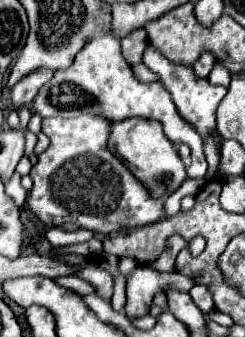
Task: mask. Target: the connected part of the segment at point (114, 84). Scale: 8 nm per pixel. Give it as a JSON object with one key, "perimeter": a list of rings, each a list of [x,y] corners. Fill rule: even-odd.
{"perimeter":[[[102,35],[94,37],[74,59],[74,63],[68,69],[60,69],[54,73],[54,77],[38,91],[32,111],[40,117],[80,117],[80,115],[98,115],[106,119],[108,123],[124,121],[128,117],[148,117],[156,119],[164,127],[164,135],[174,143],[182,145],[186,143],[192,151],[192,165],[186,169],[190,179],[204,179],[208,173],[208,163],[204,159],[204,141],[202,135],[178,117],[178,109],[174,109],[174,103],[170,101],[170,93],[162,89],[160,81],[156,83],[140,83],[130,65],[124,61],[120,53],[120,41],[114,35]]]}

